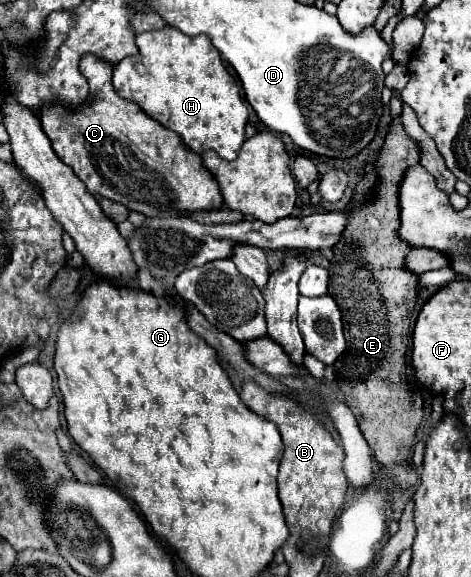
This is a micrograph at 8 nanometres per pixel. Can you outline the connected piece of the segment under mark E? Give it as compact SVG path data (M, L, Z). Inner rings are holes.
M398 119L392 121L374 167L380 177L378 193L370 203L350 213L342 239L332 249L334 257L328 269L328 293L340 305L346 337L346 349L334 363L334 375L374 459L400 489L418 481L418 473L410 467L410 455L416 429L424 417L422 393L408 383L406 367L406 353L412 345L412 329L416 323L418 275L404 269L404 257L410 247L396 233L400 227L398 183L404 171L418 161L418 145L404 133Z

